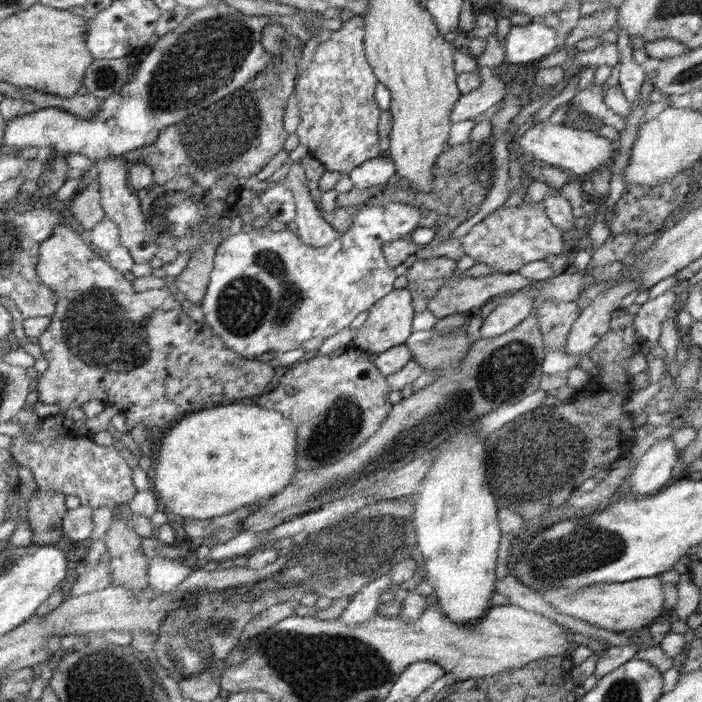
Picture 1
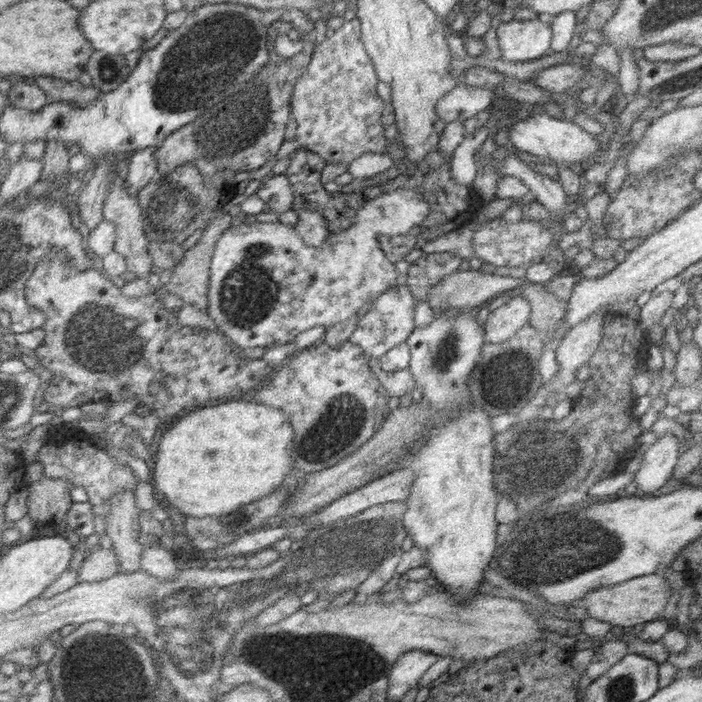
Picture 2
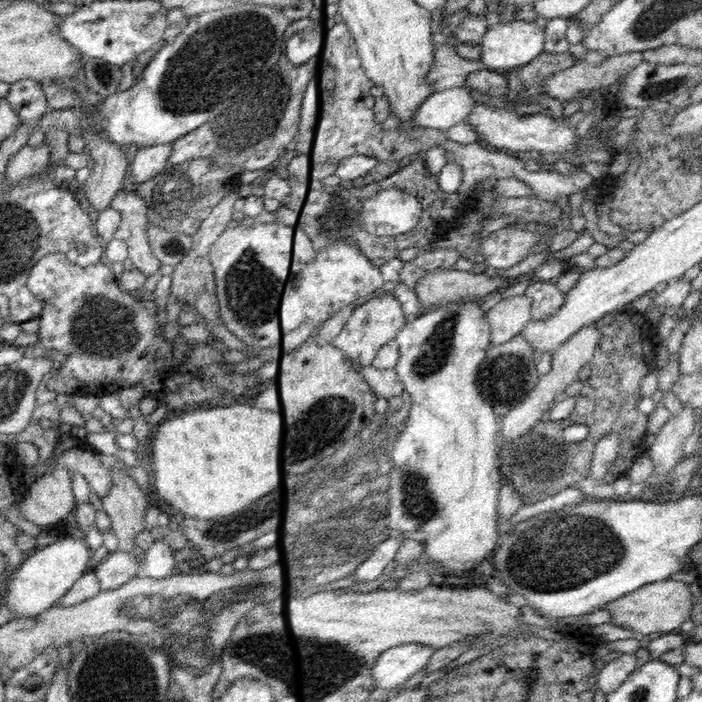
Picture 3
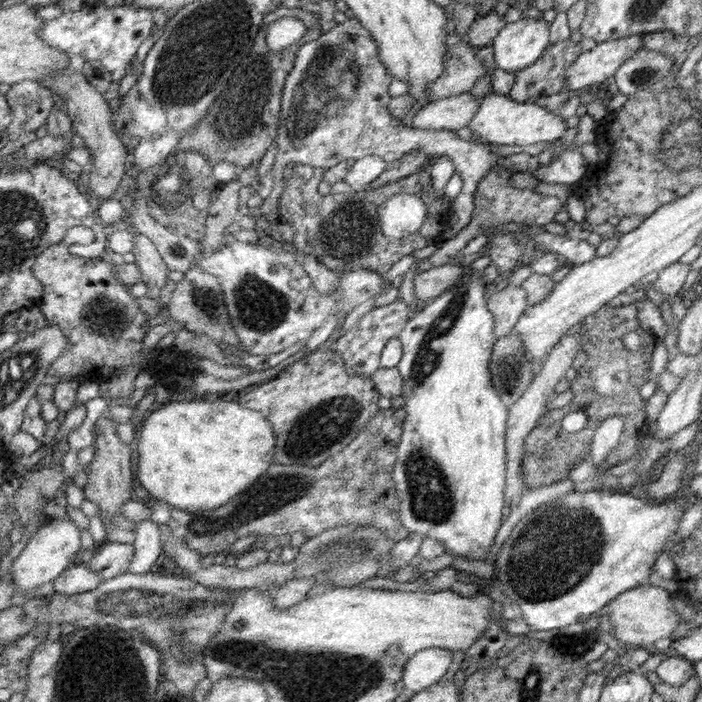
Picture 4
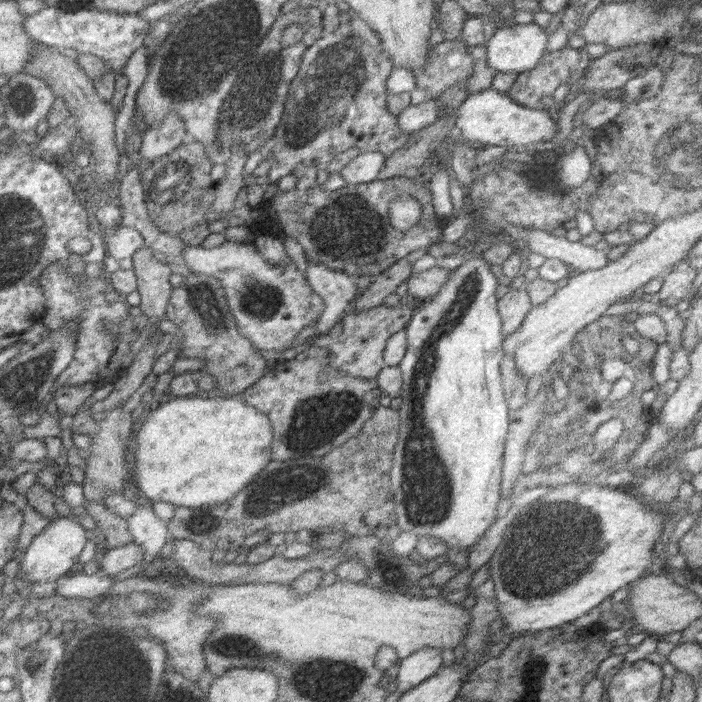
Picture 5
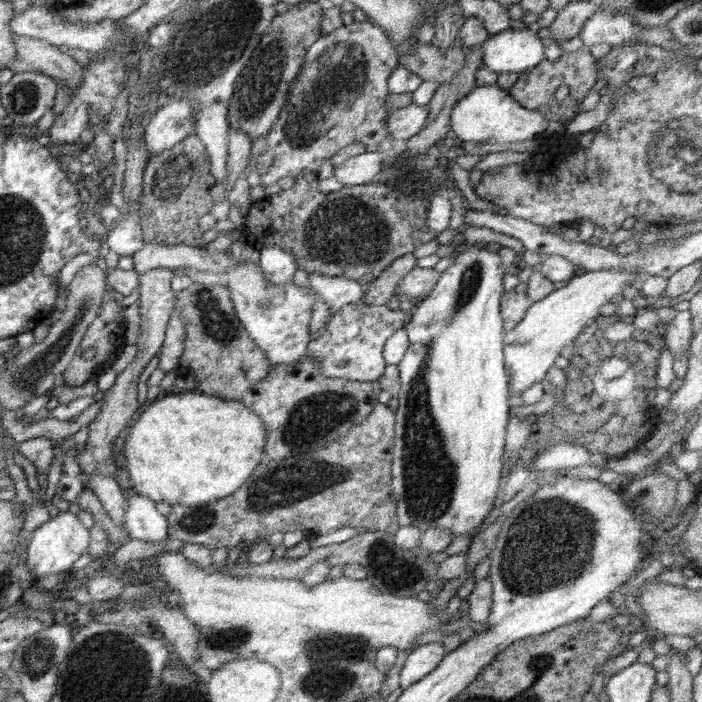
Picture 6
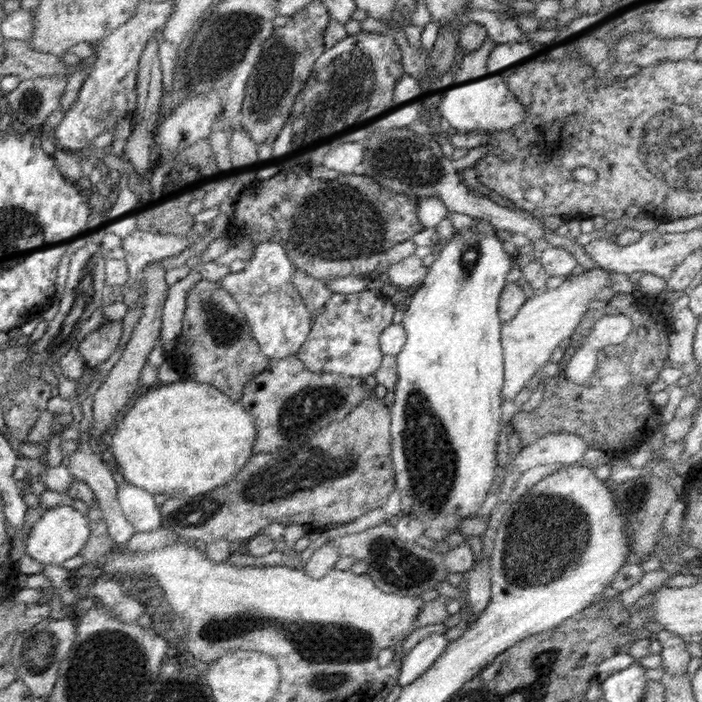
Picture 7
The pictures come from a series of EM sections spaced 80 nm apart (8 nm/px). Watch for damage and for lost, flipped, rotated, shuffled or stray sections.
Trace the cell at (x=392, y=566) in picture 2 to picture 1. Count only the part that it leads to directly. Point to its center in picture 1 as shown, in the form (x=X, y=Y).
(x=362, y=608)

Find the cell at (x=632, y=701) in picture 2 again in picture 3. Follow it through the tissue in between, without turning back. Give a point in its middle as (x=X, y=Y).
(x=654, y=687)

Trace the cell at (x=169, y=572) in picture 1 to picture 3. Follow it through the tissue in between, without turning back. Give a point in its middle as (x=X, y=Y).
(x=159, y=562)

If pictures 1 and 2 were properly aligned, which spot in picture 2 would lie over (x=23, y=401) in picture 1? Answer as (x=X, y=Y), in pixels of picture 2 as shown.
(x=25, y=408)

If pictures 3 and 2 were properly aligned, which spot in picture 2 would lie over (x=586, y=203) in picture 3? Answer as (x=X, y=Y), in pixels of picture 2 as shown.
(x=582, y=205)

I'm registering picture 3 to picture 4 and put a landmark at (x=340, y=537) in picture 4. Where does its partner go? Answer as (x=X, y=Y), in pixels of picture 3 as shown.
(x=322, y=536)

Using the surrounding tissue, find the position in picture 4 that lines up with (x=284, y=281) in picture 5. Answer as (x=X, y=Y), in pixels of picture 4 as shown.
(x=287, y=290)

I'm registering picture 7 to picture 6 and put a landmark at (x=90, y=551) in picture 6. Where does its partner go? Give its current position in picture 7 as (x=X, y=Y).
(x=88, y=547)

